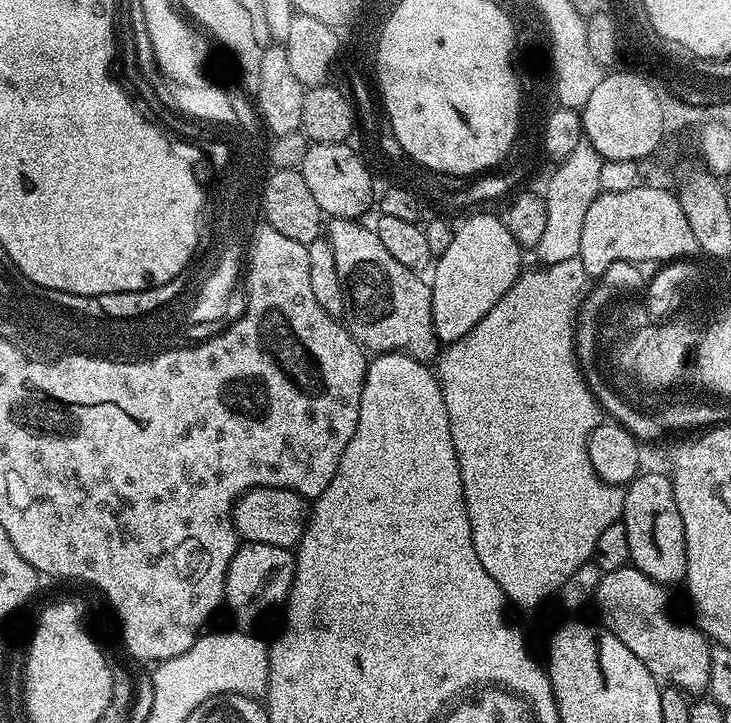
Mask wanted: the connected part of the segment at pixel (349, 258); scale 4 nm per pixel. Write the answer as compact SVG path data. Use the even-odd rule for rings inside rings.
M333 219L326 228L326 239L334 250L334 262L338 266L338 278L344 295L343 323L361 348L372 354L381 352L405 352L416 360L432 362L438 356L438 341L432 325L432 285L419 271L402 266L402 262L386 251L378 242L375 231L360 220Z

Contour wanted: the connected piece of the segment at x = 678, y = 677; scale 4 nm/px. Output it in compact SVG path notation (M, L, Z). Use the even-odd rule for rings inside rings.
M625 566L601 575L594 609L601 616L603 627L616 635L622 646L637 656L653 676L666 680L664 682L685 694L707 693L710 682L709 641L699 627L672 621L668 613L668 592L665 585L646 578L646 574L636 568Z

